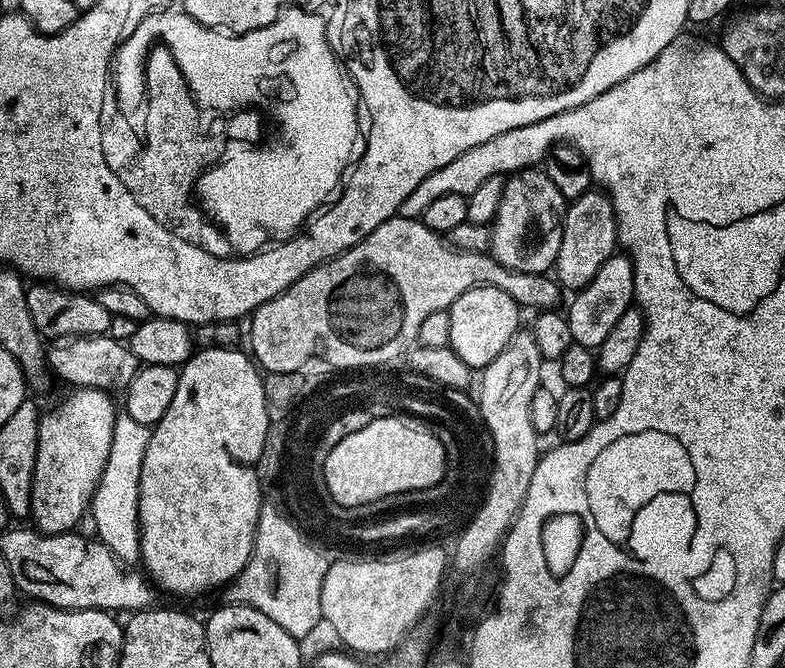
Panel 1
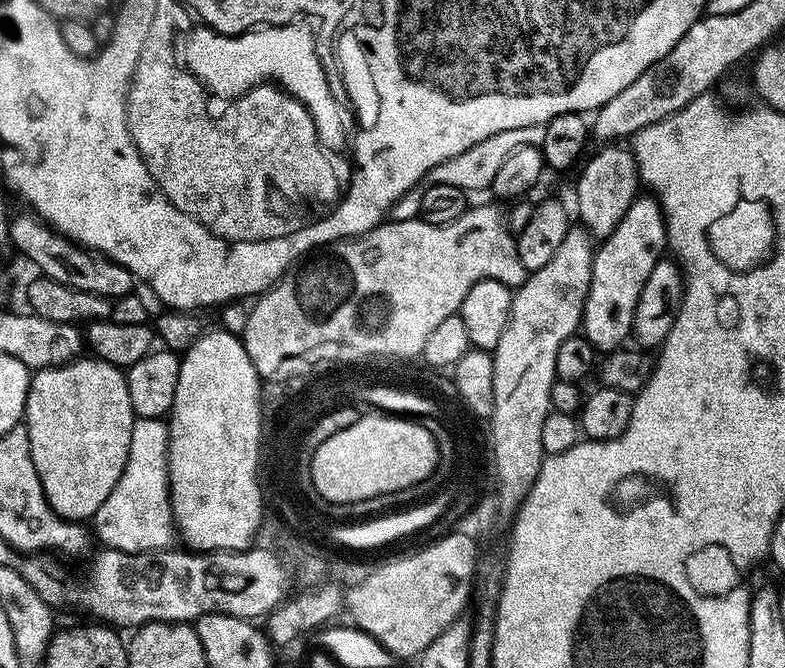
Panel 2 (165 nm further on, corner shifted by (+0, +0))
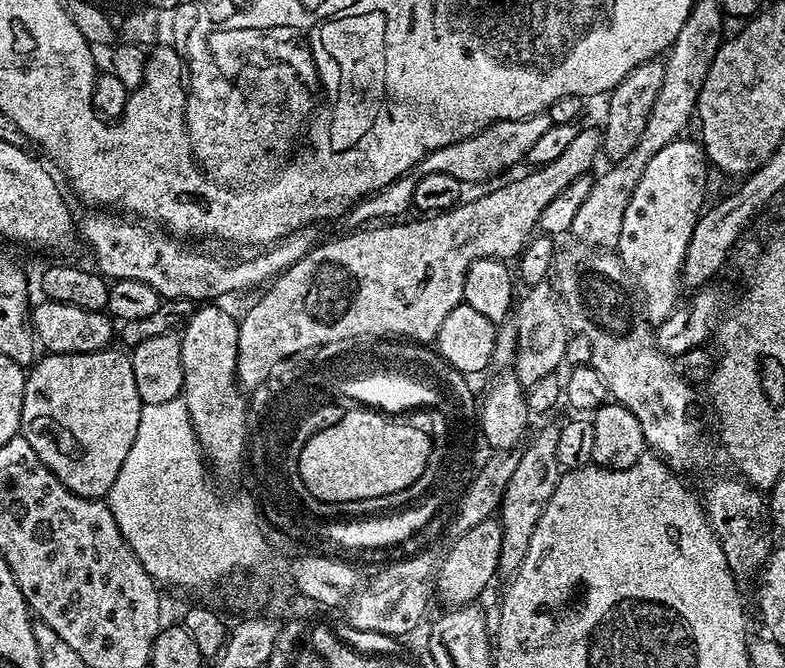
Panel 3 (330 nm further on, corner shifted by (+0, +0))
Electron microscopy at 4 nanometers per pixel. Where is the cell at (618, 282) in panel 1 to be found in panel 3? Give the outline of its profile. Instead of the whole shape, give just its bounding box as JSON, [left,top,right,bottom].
[615,138,710,326]

